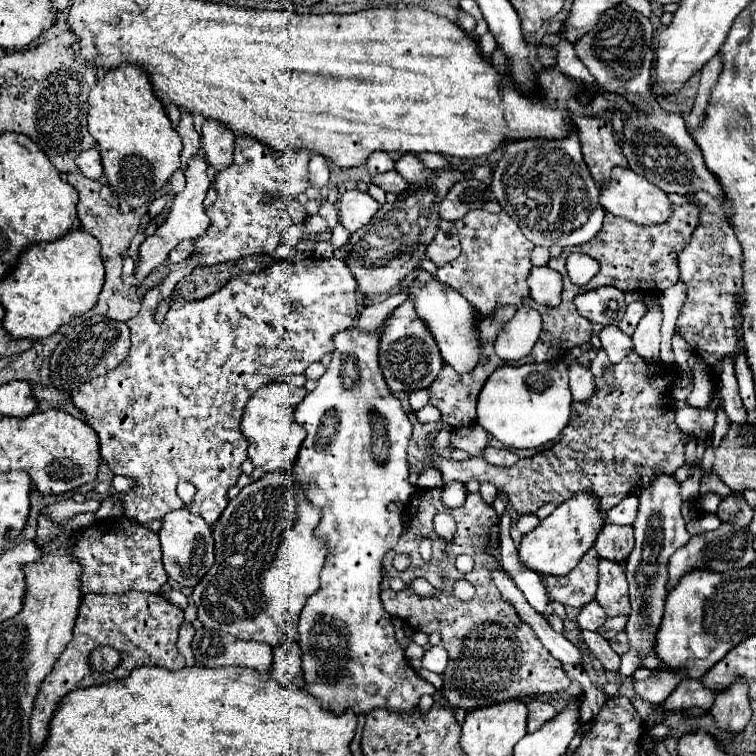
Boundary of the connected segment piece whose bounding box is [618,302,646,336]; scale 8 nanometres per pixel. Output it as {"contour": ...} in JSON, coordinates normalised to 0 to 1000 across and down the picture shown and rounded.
{"contour":[[[836,399],[836,402],[828,407],[828,415],[825,415],[825,421],[820,423],[817,434],[820,434],[825,442],[836,444],[839,434],[844,431],[844,426],[847,426],[847,421],[849,421],[852,415],[854,415],[852,399]]]}

